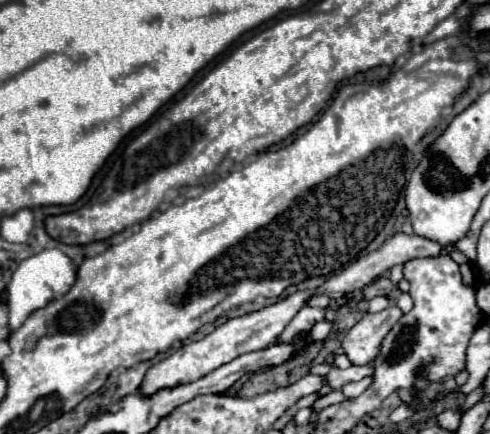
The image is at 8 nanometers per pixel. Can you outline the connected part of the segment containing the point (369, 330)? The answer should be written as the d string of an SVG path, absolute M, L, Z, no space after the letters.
M390 305L378 313L366 313L344 337L342 349L352 365L366 365L378 353L386 331L400 319L402 311L398 305Z

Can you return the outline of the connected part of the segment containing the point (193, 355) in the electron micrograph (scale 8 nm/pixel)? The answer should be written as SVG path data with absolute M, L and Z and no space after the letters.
M296 291L292 295L288 295L286 299L268 305L260 311L236 317L226 321L224 325L216 327L210 335L206 335L200 341L192 341L180 349L176 349L174 353L170 353L164 361L152 365L142 381L142 389L138 389L144 397L150 397L154 393L158 393L160 389L172 389L176 385L186 385L192 383L208 373L212 373L214 369L218 369L224 363L230 363L230 359L236 359L238 355L244 355L246 351L258 351L262 347L268 347L270 343L274 343L280 333L284 331L284 327L292 321L292 317L300 311L300 307L306 305L306 299L310 297L310 291Z

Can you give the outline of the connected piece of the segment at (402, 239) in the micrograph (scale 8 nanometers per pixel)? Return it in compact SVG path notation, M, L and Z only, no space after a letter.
M396 233L392 235L390 239L386 239L386 243L366 255L366 257L360 257L358 261L354 261L350 267L346 267L344 271L340 271L338 275L330 277L322 287L316 289L318 291L328 291L328 293L342 293L342 295L348 295L352 291L358 291L358 289L364 289L366 285L370 285L374 279L378 279L380 275L386 275L394 265L400 265L404 263L406 259L414 259L414 257L432 257L432 255L438 255L442 251L442 245L432 241L432 239L426 239L426 237L420 237L420 235L406 235L406 233Z

